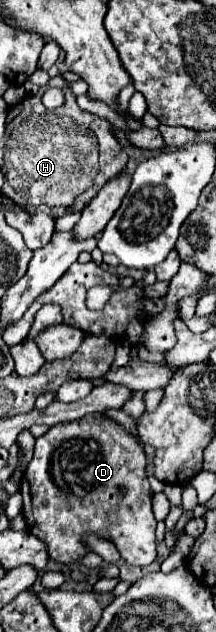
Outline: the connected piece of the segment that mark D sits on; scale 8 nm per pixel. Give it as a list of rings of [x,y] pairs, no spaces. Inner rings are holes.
[[[103,414],[57,424],[41,436],[37,440],[37,454],[33,454],[21,478],[19,492],[23,494],[23,516],[29,532],[47,546],[47,554],[57,562],[75,564],[85,556],[87,548],[81,538],[89,532],[113,542],[129,566],[147,566],[157,556],[157,520],[151,510],[153,494],[145,474],[143,446],[123,426]],[[33,486],[73,486],[73,494],[67,494],[63,488],[57,504],[57,494],[47,494],[47,490],[41,494]]]

